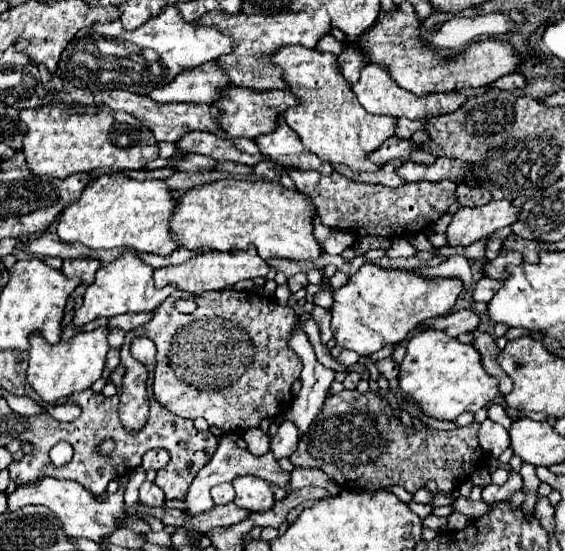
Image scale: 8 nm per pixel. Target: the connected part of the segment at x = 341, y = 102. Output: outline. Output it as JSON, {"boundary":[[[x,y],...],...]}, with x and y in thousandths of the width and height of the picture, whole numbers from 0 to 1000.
{"boundary":[[[510,83],[492,91],[485,116],[496,116],[503,127],[503,145],[513,149],[513,167],[531,178],[531,189],[506,200],[499,214],[531,247],[535,261],[570,294],[612,298],[630,312],[665,312],[673,301],[662,298],[651,279],[669,272],[690,247],[697,247],[704,214],[658,211],[637,192],[623,156],[598,127],[595,98],[563,94],[538,83]]]}

